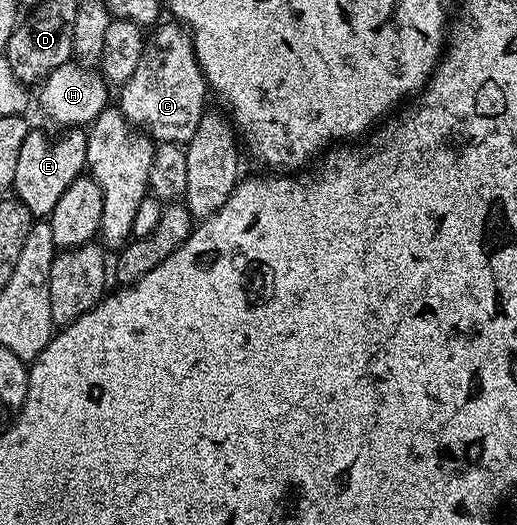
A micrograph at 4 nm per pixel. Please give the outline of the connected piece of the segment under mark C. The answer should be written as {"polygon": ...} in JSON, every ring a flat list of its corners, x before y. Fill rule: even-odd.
{"polygon":[[178,23,170,24,156,24,156,29,149,33,133,75,118,90,117,108,132,126,138,127,156,142,175,142,183,147,189,139,193,139,193,131,197,131,208,108,209,90,197,63,191,34]]}

